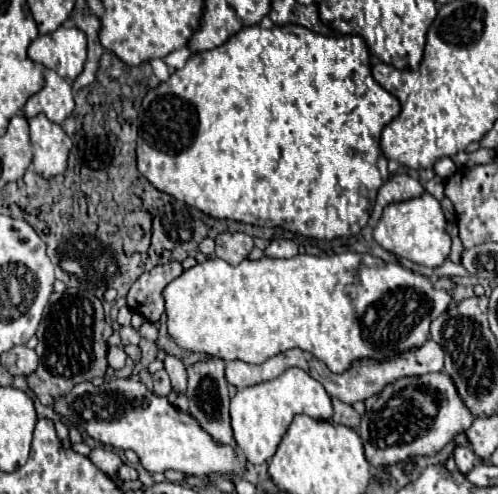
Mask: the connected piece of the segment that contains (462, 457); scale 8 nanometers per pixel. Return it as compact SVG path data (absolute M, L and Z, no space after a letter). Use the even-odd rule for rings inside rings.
M455 447L453 459L455 459L457 469L461 473L469 473L475 467L475 463L477 463L477 455L471 449L467 449L467 447Z

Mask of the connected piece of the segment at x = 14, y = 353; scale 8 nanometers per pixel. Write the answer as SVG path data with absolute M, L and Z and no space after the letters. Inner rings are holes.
M15 345L1 355L1 363L11 375L29 375L37 369L37 355L25 345Z

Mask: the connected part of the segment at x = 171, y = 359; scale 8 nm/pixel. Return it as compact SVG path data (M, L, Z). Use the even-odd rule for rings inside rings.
M167 355L165 357L165 371L171 377L173 389L177 389L179 393L185 393L185 389L187 389L187 369L185 369L183 361L175 355Z

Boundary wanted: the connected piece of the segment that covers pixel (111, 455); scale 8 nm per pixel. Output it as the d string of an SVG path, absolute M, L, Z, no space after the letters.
M101 445L95 447L95 449L89 453L89 459L91 459L99 469L103 469L103 473L107 473L109 477L115 477L119 465L123 463L121 457L119 457L115 451L111 451L109 447L101 447Z

